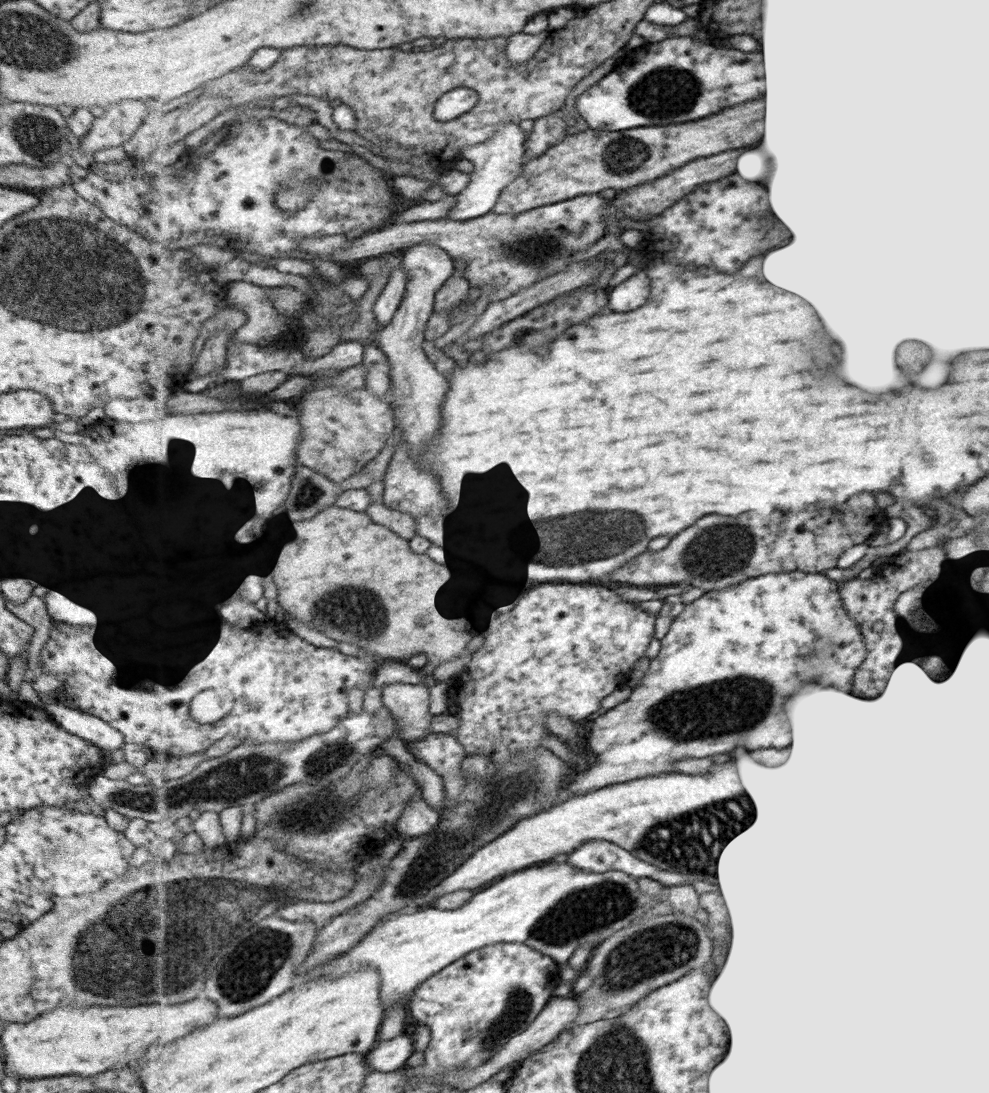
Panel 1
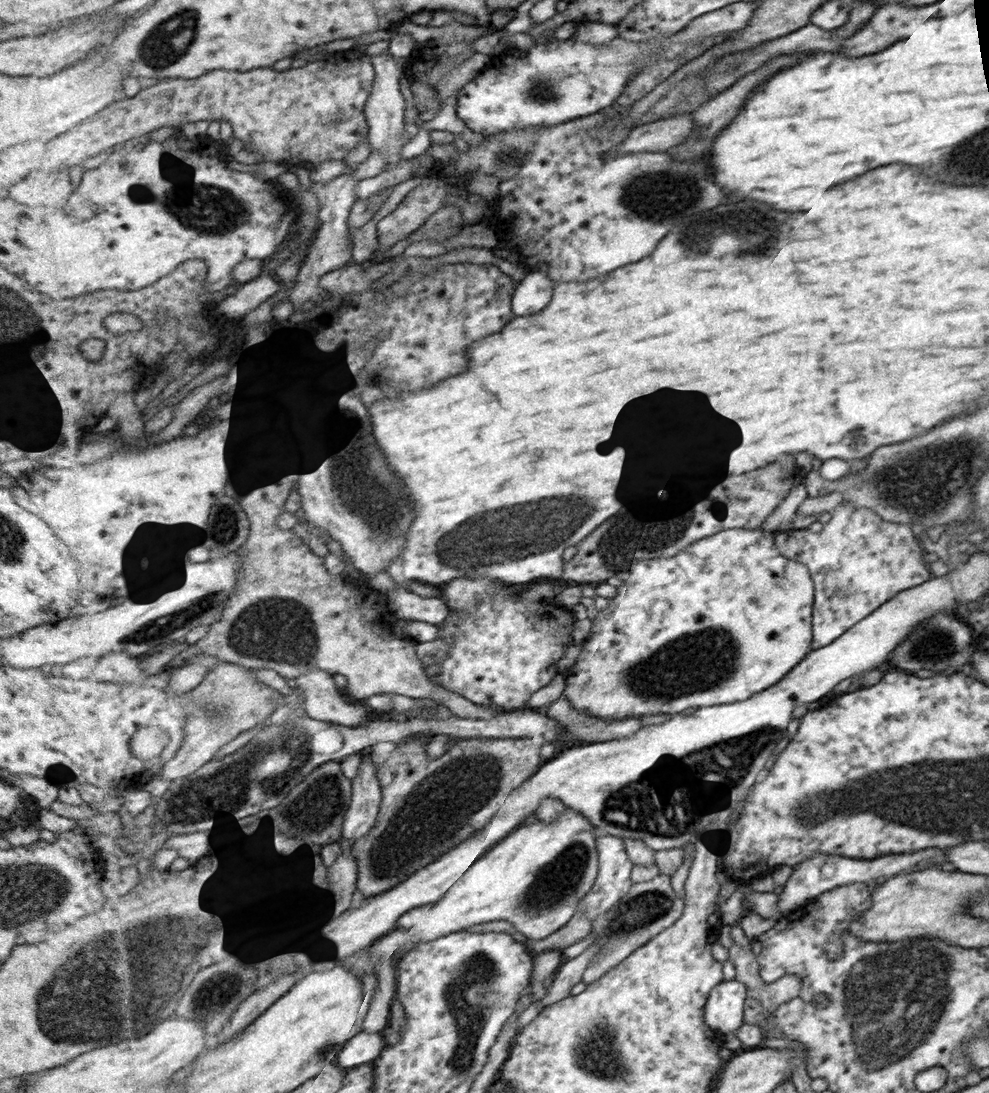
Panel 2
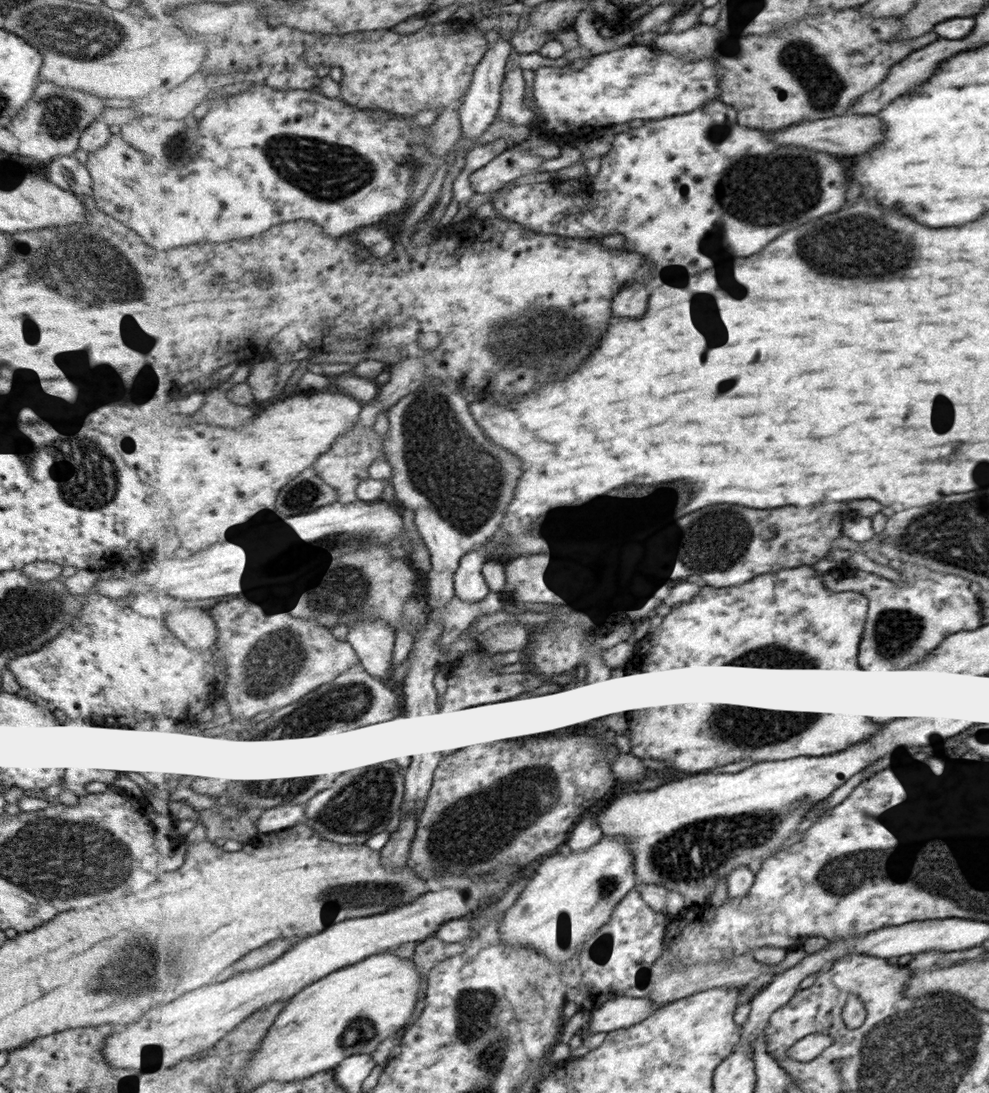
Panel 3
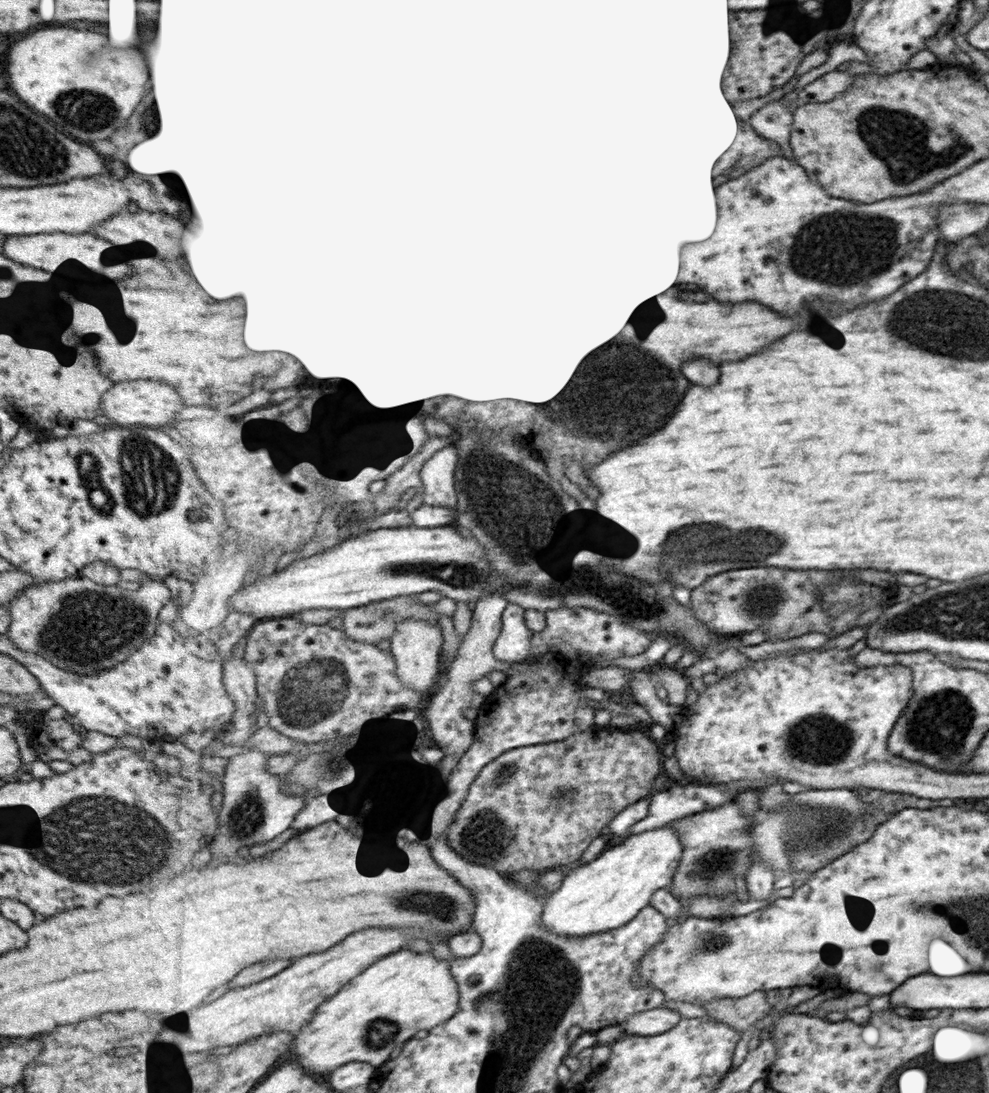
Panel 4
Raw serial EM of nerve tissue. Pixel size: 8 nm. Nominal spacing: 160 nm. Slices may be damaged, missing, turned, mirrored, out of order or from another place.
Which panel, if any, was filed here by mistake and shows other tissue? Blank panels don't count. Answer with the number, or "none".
none

